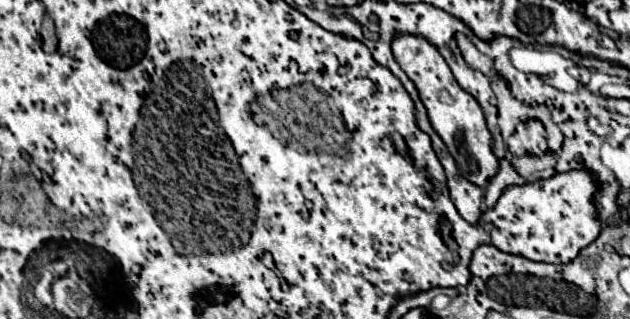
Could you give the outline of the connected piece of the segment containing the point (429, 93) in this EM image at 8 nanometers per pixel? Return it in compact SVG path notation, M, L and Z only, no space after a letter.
M399 35L393 41L393 55L399 67L415 83L419 97L427 109L429 121L439 133L439 137L445 141L449 153L457 163L459 173L473 185L485 189L485 185L497 173L499 161L491 151L491 133L485 125L485 117L479 103L455 83L455 77L451 75L451 69L447 67L445 59L439 55L439 51L435 51L431 43L427 43L427 39L419 35Z

